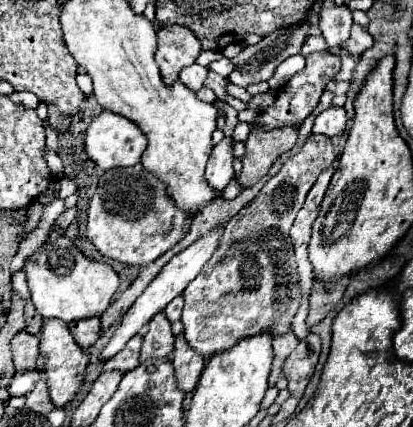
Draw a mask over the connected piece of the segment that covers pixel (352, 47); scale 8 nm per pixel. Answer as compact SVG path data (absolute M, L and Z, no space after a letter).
M357 24L351 26L351 36L349 36L349 40L345 40L345 44L341 44L341 48L343 48L345 52L349 52L351 56L355 56L355 58L359 58L359 56L361 56L367 48L371 48L371 46L373 46L371 34L367 32L367 28L357 26Z

